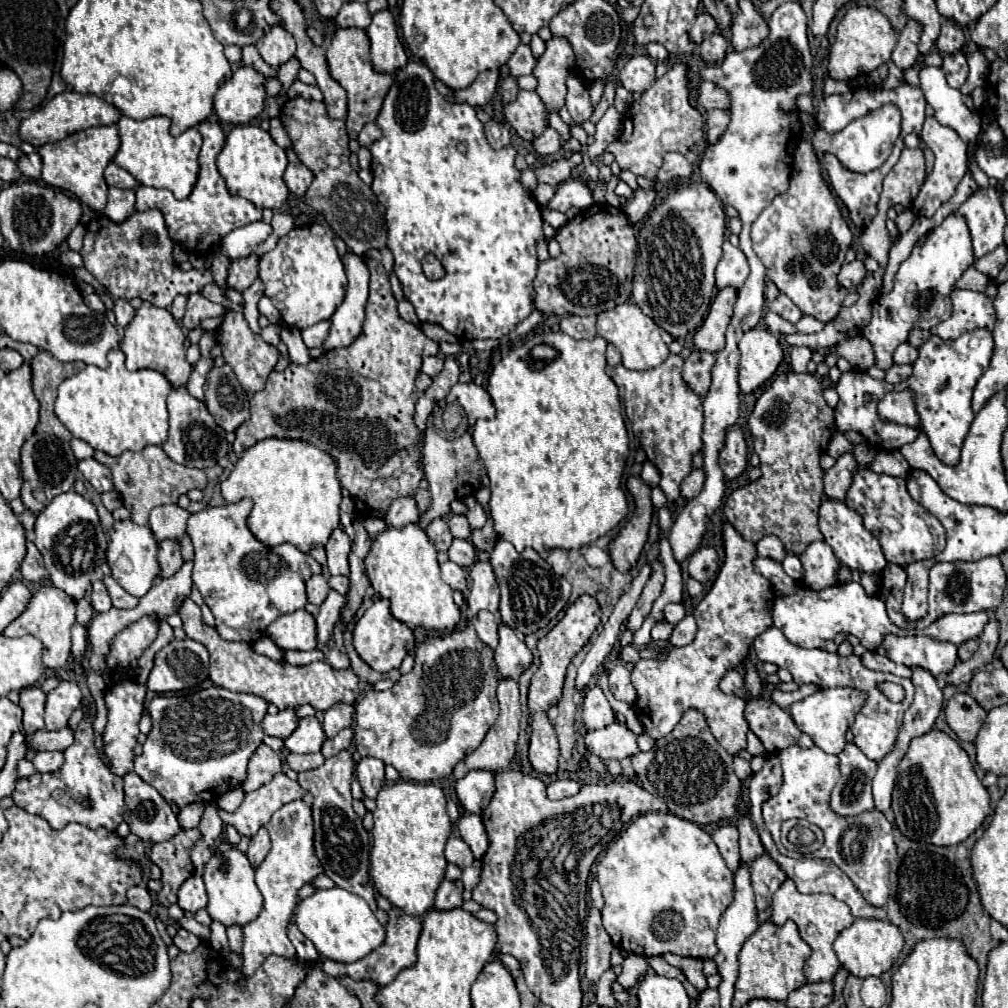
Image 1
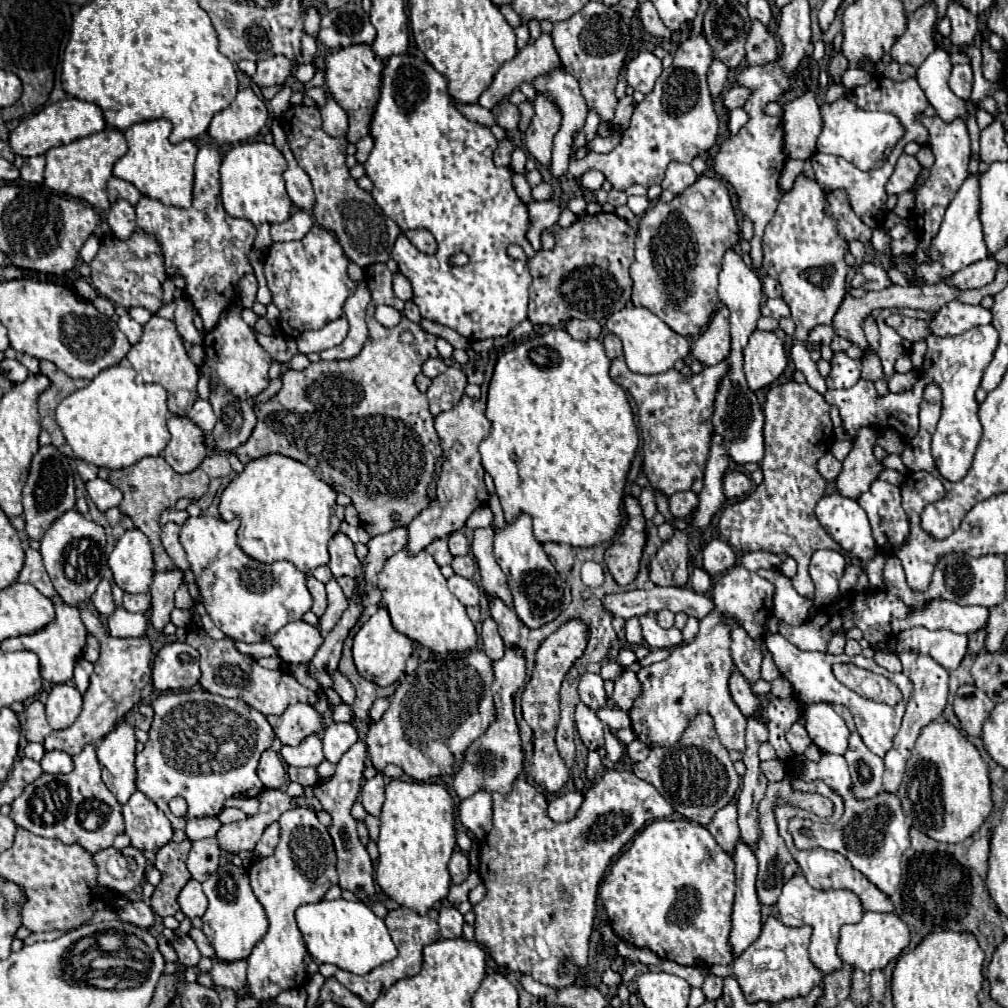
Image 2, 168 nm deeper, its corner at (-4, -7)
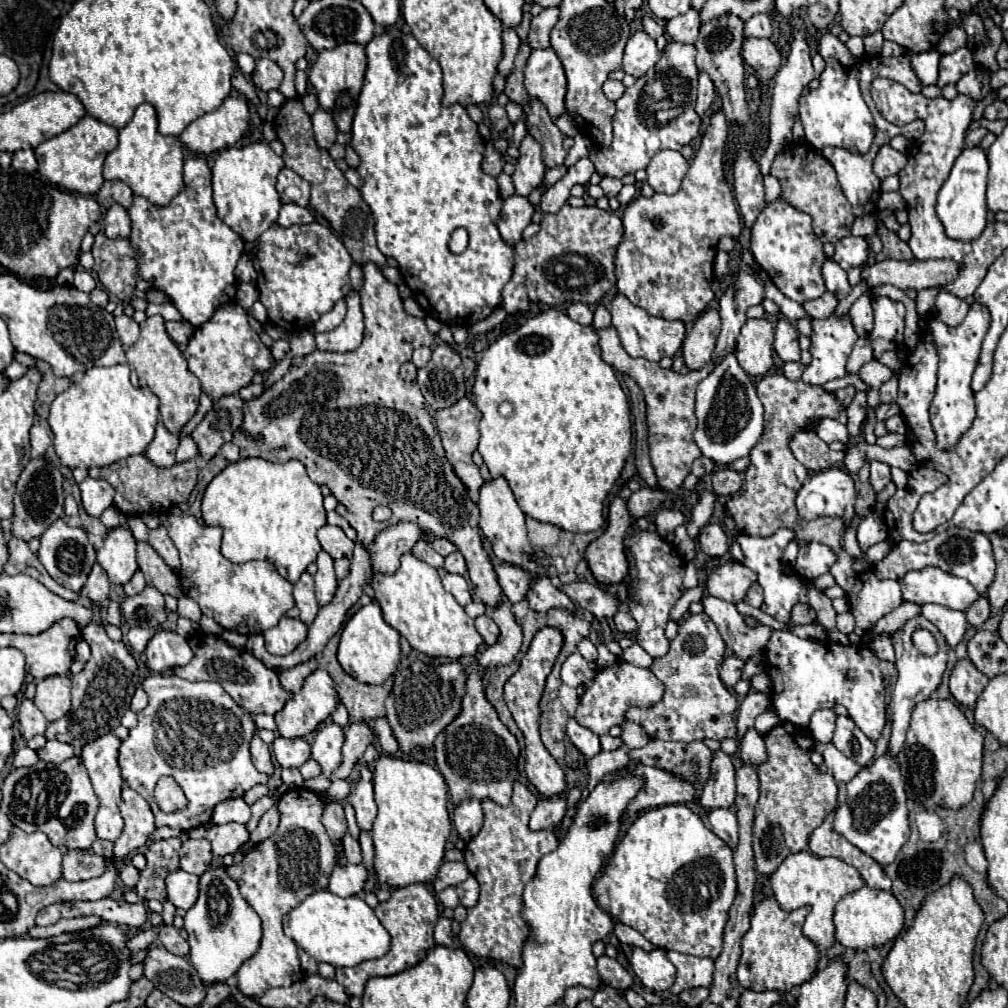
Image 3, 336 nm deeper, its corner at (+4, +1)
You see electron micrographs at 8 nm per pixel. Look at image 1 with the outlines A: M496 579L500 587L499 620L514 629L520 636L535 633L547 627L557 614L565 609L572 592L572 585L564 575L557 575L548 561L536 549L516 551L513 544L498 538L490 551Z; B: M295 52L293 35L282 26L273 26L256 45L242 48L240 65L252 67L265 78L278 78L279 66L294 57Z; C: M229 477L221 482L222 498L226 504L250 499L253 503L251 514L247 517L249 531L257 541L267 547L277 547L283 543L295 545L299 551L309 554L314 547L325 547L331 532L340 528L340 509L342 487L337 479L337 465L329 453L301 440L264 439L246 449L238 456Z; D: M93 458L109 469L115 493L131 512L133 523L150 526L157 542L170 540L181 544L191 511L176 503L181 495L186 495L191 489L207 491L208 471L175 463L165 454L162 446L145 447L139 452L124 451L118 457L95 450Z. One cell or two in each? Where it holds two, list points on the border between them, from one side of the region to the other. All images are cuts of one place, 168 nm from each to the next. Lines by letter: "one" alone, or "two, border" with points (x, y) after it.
A: one
B: two, border (256, 45), (256, 49), (262, 59), (272, 67), (277, 68)
C: one
D: two, border (175, 504), (161, 504), (154, 507), (149, 512), (149, 525)

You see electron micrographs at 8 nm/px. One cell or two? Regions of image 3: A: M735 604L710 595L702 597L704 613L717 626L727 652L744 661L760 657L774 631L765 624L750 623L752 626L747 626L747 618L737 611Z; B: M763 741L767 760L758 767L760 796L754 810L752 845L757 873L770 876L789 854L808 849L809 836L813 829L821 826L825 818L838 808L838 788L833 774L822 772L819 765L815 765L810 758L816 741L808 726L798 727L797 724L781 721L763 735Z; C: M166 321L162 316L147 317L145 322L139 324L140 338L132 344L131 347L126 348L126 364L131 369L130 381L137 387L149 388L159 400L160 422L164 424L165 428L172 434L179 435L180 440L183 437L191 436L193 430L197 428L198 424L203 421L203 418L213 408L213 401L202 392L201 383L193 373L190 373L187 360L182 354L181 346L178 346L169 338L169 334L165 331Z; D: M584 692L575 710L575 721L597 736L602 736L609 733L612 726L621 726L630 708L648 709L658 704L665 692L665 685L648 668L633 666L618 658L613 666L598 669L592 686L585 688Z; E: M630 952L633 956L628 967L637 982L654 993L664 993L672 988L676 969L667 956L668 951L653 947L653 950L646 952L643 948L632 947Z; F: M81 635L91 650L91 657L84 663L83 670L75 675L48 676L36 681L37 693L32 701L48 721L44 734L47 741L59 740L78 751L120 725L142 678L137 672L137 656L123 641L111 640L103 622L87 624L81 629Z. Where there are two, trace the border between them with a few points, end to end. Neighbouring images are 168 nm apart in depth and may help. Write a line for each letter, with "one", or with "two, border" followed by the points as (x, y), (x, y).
A: one
B: one
C: two, border (202, 392), (198, 396), (196, 411), (181, 428), (179, 435)
D: one
E: one
F: two, border (69, 676), (71, 683), (69, 711), (48, 723)

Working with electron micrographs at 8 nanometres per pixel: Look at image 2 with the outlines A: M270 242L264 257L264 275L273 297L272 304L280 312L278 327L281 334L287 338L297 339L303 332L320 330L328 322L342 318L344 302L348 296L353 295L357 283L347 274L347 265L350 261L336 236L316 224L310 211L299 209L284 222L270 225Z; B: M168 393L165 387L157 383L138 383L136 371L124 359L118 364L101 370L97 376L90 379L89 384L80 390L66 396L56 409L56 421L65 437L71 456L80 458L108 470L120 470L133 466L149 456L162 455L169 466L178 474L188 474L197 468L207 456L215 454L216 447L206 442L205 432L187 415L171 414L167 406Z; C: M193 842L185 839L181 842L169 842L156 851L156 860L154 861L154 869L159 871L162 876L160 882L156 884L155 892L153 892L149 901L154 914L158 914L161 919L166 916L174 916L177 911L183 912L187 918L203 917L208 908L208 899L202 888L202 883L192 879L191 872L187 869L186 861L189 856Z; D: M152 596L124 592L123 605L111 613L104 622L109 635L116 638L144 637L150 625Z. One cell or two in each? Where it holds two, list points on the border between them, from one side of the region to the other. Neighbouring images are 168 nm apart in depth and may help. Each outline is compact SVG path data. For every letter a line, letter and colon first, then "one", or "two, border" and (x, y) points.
A: two, border (315, 222), (308, 232), (299, 239), (271, 243)
B: two, border (171, 414), (166, 421), (169, 439), (161, 454)
C: two, border (192, 879), (178, 893), (176, 902), (180, 910)
D: two, border (121, 607), (129, 611), (148, 610)

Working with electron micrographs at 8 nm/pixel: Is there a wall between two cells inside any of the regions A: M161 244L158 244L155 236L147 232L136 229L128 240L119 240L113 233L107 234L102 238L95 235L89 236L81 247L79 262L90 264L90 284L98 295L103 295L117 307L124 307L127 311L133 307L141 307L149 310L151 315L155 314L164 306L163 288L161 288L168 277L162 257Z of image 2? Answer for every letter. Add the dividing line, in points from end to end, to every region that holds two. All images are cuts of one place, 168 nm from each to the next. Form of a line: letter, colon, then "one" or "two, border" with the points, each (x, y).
A: two, border (99, 238), (98, 249), (90, 263)

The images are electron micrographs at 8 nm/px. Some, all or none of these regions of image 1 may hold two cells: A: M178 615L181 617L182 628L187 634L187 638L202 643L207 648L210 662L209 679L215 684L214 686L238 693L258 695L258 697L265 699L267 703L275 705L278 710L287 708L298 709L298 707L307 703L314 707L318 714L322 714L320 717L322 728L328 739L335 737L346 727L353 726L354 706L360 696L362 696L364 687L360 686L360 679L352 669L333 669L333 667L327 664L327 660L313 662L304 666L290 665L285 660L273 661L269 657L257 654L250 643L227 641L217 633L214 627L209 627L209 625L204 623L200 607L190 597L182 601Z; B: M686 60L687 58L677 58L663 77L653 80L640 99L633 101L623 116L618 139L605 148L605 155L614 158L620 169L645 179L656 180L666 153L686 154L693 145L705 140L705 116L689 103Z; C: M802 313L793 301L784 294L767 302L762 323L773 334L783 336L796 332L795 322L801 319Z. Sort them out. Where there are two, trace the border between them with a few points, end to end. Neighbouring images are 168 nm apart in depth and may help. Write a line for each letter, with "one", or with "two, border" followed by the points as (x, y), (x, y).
A: two, border (353, 706), (344, 702), (336, 702), (322, 714)
B: one
C: two, border (766, 309), (776, 312), (793, 324)

